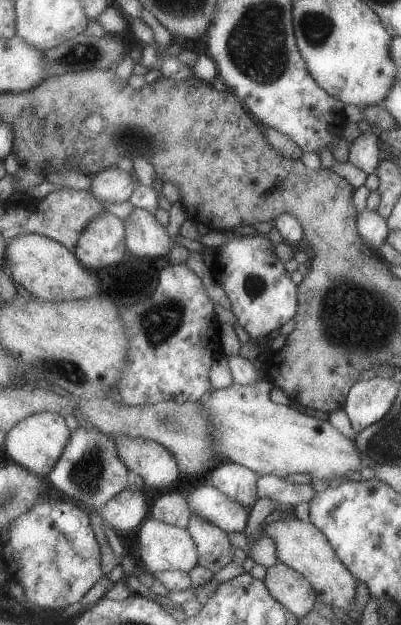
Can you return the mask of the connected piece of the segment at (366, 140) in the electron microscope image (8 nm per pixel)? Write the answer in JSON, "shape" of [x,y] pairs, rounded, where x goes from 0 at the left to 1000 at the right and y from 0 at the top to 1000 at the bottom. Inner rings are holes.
{"shape":[[[903,211],[890,221],[878,224],[868,258],[880,266],[905,272],[915,282],[938,275],[948,262],[945,250],[953,246],[945,238],[948,219],[930,214],[930,211]]]}

